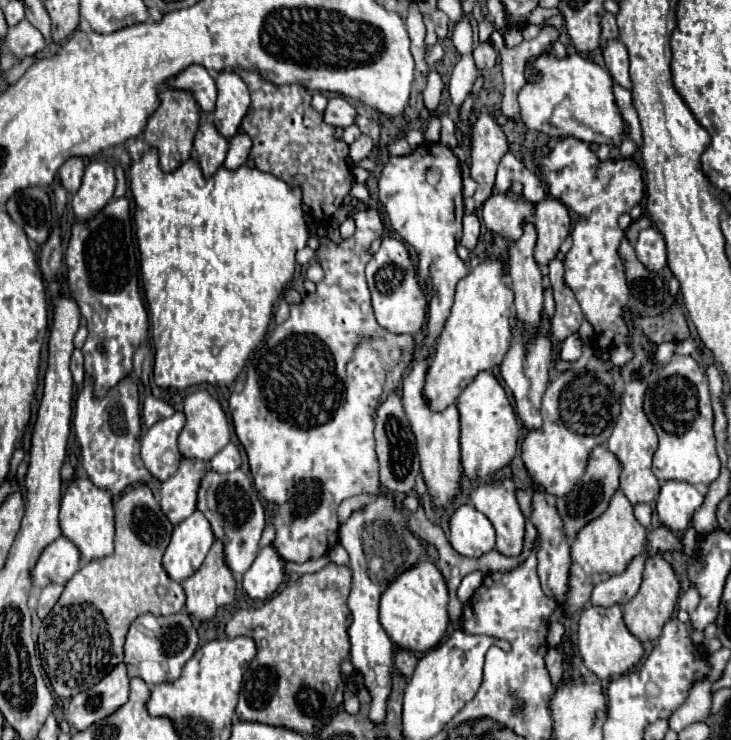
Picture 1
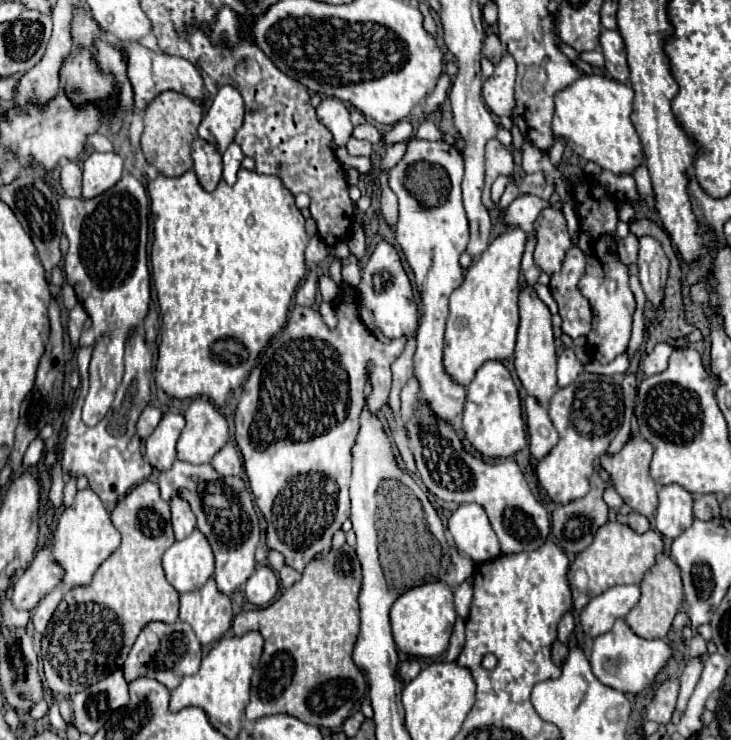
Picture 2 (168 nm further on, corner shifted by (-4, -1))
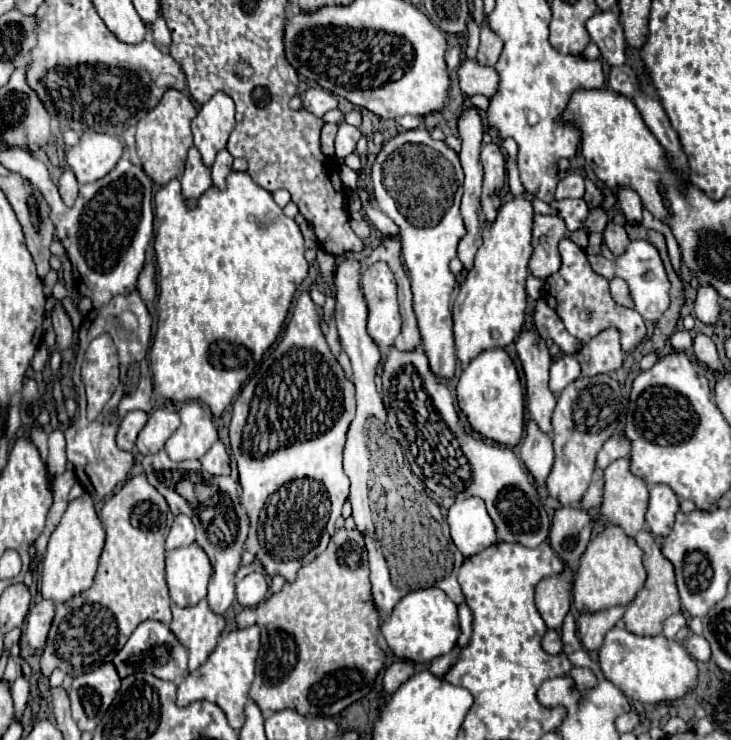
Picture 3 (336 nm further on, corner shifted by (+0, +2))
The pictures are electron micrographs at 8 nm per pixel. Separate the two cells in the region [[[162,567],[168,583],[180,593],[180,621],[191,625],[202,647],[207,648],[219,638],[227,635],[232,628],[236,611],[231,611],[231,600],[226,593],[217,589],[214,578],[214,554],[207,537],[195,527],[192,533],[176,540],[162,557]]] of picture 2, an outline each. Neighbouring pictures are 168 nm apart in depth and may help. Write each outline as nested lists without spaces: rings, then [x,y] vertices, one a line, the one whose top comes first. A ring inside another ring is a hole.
[[[195,527],[192,533],[176,540],[162,557],[168,583],[180,594],[199,589],[214,576],[214,554],[207,537]]]
[[[214,576],[203,587],[180,594],[180,621],[191,625],[202,647],[207,648],[232,628],[236,611],[231,611],[231,600],[217,589]]]

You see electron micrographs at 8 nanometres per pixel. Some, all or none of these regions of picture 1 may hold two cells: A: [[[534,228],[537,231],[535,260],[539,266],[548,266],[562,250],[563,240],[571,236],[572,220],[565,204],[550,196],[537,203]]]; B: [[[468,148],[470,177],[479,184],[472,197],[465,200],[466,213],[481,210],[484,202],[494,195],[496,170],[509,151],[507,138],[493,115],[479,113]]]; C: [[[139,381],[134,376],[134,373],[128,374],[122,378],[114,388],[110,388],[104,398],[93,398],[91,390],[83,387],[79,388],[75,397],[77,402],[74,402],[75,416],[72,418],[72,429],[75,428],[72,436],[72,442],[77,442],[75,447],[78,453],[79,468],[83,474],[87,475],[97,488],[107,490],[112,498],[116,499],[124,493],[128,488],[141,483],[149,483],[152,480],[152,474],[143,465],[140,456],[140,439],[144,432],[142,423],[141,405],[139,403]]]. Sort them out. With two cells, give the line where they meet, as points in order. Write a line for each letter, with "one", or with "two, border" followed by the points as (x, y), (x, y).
A: one
B: one
C: one

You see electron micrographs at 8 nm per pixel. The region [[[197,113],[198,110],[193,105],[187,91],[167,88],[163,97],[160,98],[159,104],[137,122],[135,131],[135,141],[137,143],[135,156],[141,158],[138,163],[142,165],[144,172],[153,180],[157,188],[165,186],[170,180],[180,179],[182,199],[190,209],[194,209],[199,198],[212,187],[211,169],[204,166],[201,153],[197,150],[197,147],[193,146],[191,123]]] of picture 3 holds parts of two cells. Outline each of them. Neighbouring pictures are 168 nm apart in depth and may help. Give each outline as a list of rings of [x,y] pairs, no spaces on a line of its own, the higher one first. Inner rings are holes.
[[[167,88],[159,104],[137,122],[135,156],[141,158],[138,163],[142,165],[144,172],[153,180],[157,188],[183,176],[188,150],[194,145],[191,123],[197,113],[198,110],[187,91]]]
[[[197,147],[188,150],[183,176],[180,178],[181,195],[185,204],[194,209],[199,198],[212,187],[211,169],[204,166]]]

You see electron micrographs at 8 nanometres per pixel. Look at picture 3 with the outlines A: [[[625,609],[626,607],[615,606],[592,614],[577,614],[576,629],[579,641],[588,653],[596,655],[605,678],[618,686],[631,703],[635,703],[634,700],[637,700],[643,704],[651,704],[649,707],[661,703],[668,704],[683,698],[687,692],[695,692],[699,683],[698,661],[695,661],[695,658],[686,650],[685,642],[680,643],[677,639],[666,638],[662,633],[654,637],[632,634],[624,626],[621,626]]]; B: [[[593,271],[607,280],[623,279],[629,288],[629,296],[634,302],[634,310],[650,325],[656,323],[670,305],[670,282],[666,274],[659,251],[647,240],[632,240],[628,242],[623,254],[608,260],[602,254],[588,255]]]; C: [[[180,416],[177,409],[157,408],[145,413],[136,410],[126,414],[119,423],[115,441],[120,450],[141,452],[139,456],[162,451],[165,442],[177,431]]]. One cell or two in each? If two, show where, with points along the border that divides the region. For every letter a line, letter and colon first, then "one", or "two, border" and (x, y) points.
A: two, border (620, 624), (616, 624), (604, 636), (603, 643), (597, 650), (596, 655)
B: one
C: two, border (148, 413), (146, 421), (135, 438), (135, 449)

